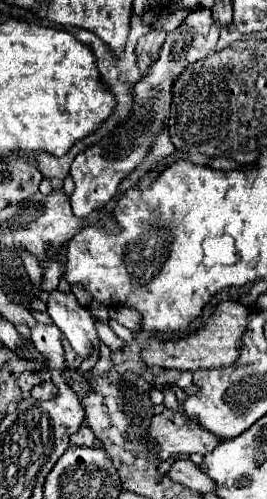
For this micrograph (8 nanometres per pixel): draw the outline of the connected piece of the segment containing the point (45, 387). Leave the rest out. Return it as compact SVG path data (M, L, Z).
M42 382L42 384L34 386L34 388L30 390L30 394L32 394L32 398L36 398L36 400L50 400L50 398L56 398L56 396L58 396L58 388L56 388L52 382Z

